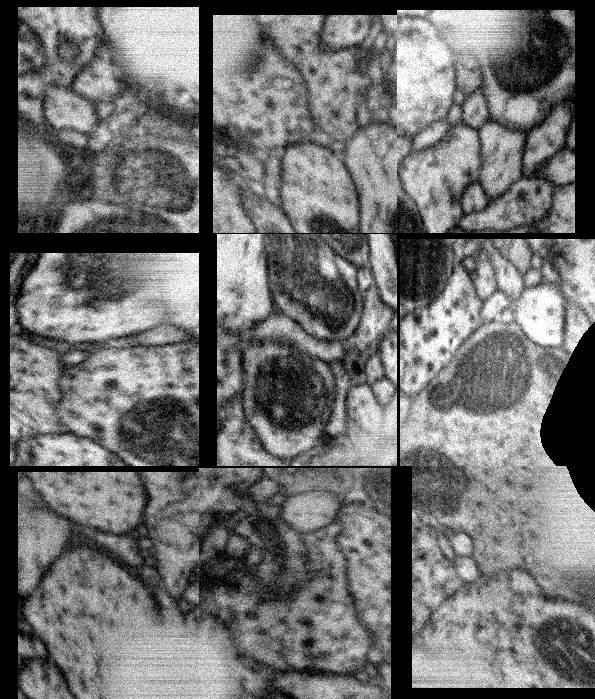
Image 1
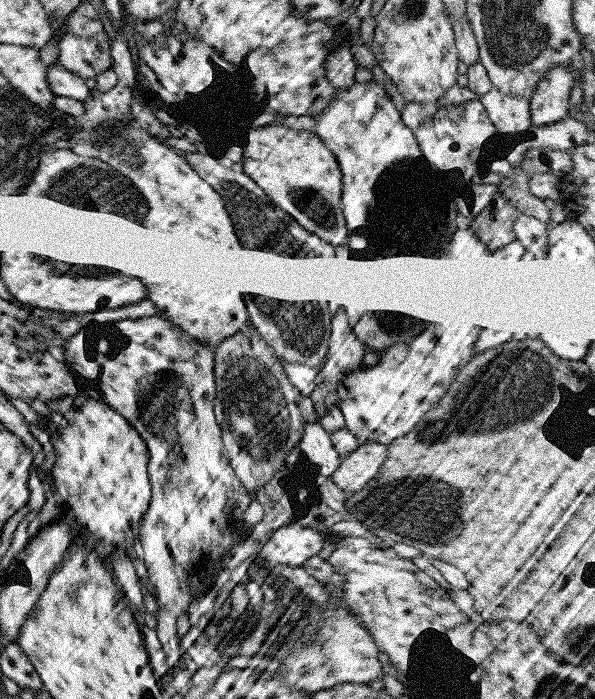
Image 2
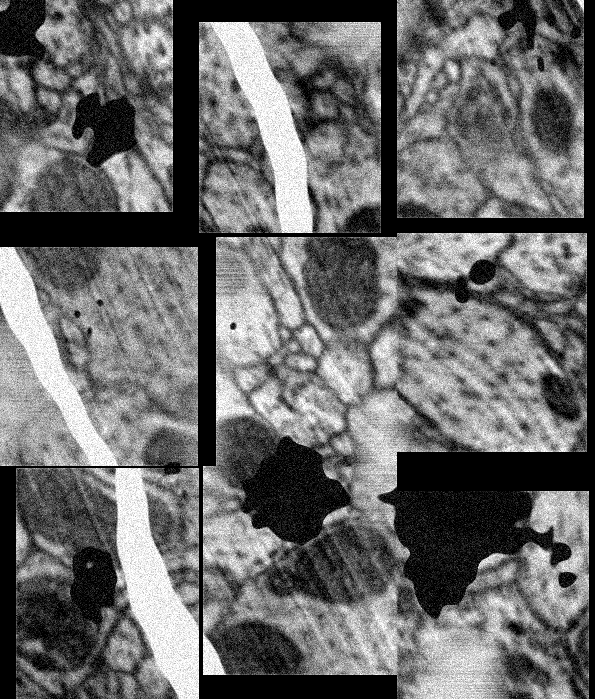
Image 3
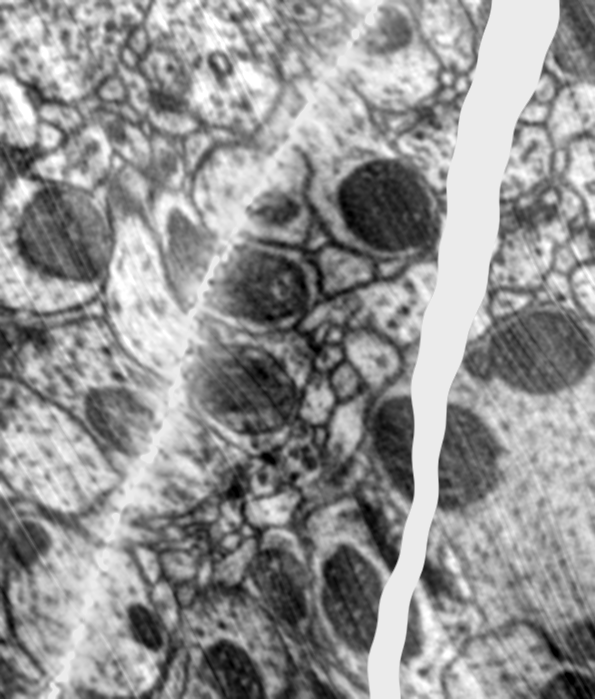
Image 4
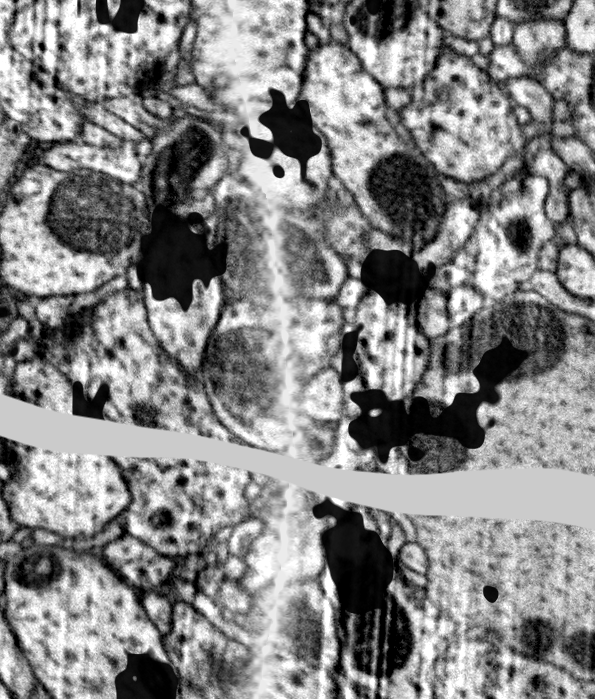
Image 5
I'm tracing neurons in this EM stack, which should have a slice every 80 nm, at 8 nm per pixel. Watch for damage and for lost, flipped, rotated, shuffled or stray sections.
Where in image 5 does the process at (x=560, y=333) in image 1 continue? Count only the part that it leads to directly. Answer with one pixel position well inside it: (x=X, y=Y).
(x=581, y=275)

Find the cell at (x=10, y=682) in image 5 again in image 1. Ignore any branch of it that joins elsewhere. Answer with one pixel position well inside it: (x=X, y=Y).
(x=43, y=538)

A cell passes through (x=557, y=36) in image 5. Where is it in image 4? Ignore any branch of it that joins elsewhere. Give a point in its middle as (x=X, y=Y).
(x=576, y=110)

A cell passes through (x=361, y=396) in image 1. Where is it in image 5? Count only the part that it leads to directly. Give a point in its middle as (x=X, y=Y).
(x=324, y=402)

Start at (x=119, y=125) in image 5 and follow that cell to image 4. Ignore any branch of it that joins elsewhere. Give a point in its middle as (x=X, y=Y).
(x=69, y=119)

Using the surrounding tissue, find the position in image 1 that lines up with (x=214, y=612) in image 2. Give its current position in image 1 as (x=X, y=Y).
(x=206, y=558)

